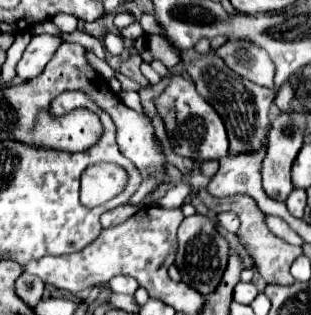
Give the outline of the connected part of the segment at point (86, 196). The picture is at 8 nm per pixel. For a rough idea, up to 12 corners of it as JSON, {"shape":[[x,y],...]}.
{"shape":[[97,163],[81,175],[81,205],[97,207],[129,181],[123,167]]}

